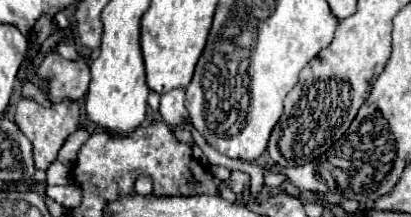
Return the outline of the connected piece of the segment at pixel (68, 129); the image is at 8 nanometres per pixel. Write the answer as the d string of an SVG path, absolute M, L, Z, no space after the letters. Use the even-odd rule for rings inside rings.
M20 99L16 105L16 125L26 135L26 139L32 143L34 153L34 167L46 171L58 157L58 151L62 149L64 141L78 129L80 125L80 107L76 101L64 101L58 105L52 105L50 109L40 107L36 101Z

